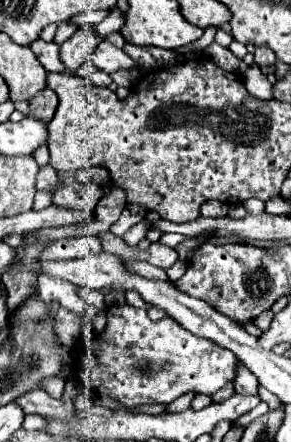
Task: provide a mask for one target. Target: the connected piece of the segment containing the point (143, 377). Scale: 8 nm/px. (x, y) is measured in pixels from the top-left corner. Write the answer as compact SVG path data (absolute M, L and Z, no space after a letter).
M127 303L109 307L105 331L81 343L81 367L89 369L91 373L91 379L89 379L91 391L109 395L119 403L123 403L125 407L139 407L143 403L169 405L171 401L175 401L185 393L213 395L215 391L225 387L225 383L237 377L237 359L235 355L231 355L231 351L211 343L209 339L191 335L169 317L161 321L151 321L145 309L135 309Z

